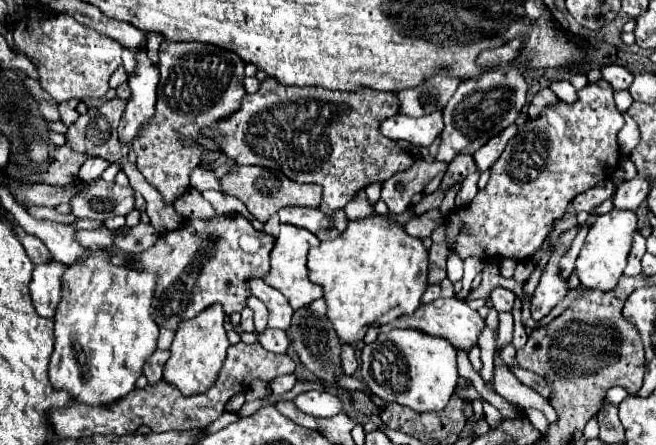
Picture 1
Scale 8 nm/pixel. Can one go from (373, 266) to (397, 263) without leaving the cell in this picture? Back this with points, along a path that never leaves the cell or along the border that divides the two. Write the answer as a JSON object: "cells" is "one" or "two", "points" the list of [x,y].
{"cells":"one","points":[[384,255]]}

